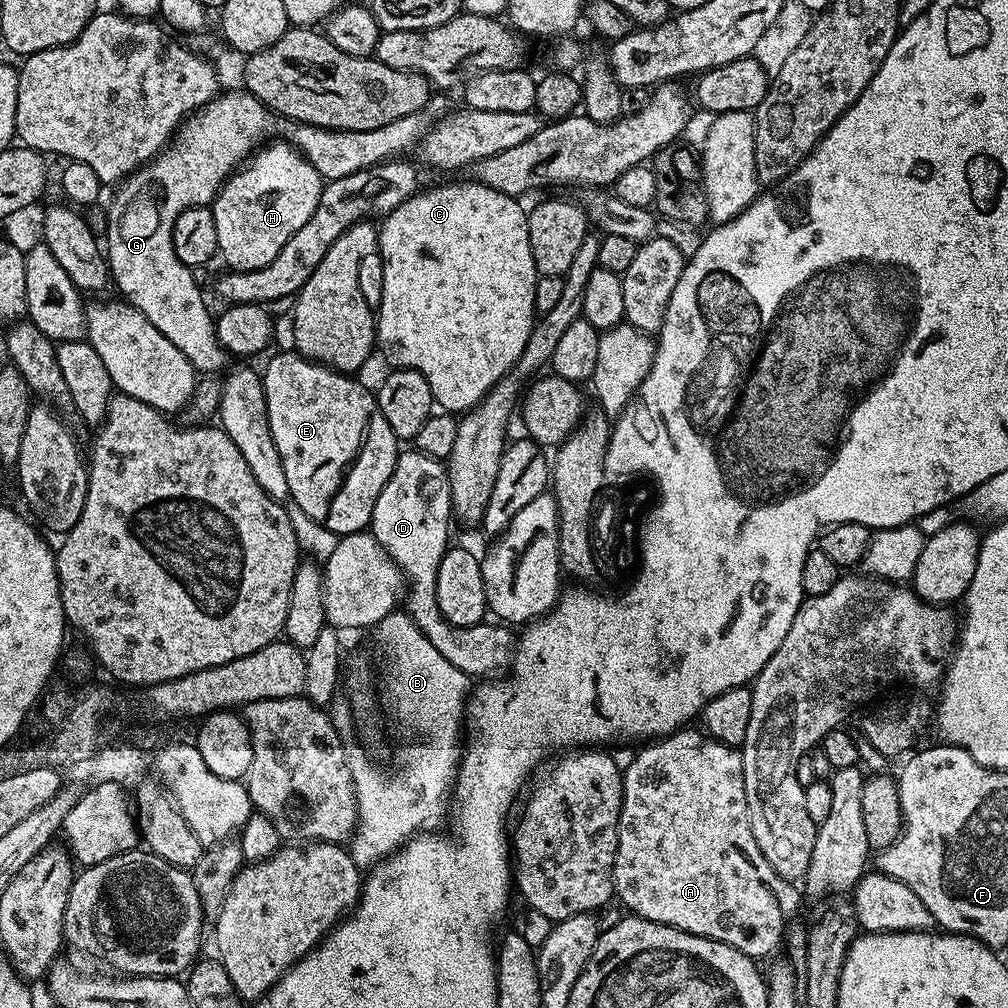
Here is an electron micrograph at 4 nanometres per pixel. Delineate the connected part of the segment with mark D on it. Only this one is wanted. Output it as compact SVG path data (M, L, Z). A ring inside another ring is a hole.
M401 451L396 457L390 482L382 486L382 494L378 494L378 502L374 502L370 525L372 536L404 573L408 617L422 634L426 634L426 638L430 638L438 654L470 678L492 678L503 673L512 663L514 636L508 633L511 631L500 622L481 622L469 628L454 626L444 617L442 610L438 610L436 579L438 566L450 547L448 527L451 524L454 524L454 517L447 467L421 452Z

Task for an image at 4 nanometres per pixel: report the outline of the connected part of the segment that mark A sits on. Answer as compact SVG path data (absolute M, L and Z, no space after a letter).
M685 726L679 732L671 732L669 736L662 736L645 743L641 747L645 748L629 762L628 768L626 764L623 769L624 793L618 822L618 850L614 854L614 874L612 875L614 896L617 901L621 900L619 903L633 916L640 916L650 922L677 928L686 934L717 940L753 958L768 956L771 952L779 950L780 943L784 940L784 927L788 924L788 915L800 908L801 893L795 883L782 879L774 870L774 866L770 866L770 862L766 862L766 858L754 838L746 802L746 782L742 770L741 753L733 745L718 742L707 732L703 730L695 732L694 729L695 727Z

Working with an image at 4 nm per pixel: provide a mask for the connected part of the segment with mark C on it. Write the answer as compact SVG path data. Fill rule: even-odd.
M470 179L464 188L460 184L440 184L437 188L421 190L402 206L398 206L391 214L383 217L379 225L380 246L384 256L384 275L380 280L384 283L384 301L375 313L376 348L384 348L384 356L392 363L393 369L412 368L422 378L428 376L476 376L476 396L479 400L499 382L518 362L522 350L526 350L526 342L530 342L532 327L536 324L538 313L534 306L534 290L538 273L534 266L534 254L530 250L530 234L528 233L528 212L520 205L521 201L514 196L495 192L488 184Z

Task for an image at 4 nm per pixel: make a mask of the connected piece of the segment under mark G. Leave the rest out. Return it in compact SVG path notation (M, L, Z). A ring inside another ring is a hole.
M247 90L240 92L221 91L203 108L197 108L191 116L176 130L175 136L169 140L168 145L160 151L154 159L140 165L131 176L127 177L115 189L116 201L108 212L108 244L106 240L106 259L111 283L121 297L133 308L137 308L156 329L186 358L193 368L200 374L216 374L223 366L226 353L216 337L216 321L213 313L208 313L208 304L196 285L193 269L188 268L174 254L174 222L178 214L187 208L202 208L211 205L220 193L220 187L225 184L229 176L241 167L263 145L273 138L283 138L296 151L301 152L311 162L314 170L318 170L325 182L346 178L346 174L361 172L382 164L385 160L395 160L409 155L411 150L419 149L424 135L429 132L432 125L450 111L447 95L436 94L422 106L422 110L414 110L414 114L406 114L406 118L398 118L398 122L389 122L386 126L378 126L378 130L354 130L343 132L333 128L319 128L309 124L298 124L294 120L287 120L285 116L277 116L270 111L258 98L254 98Z

